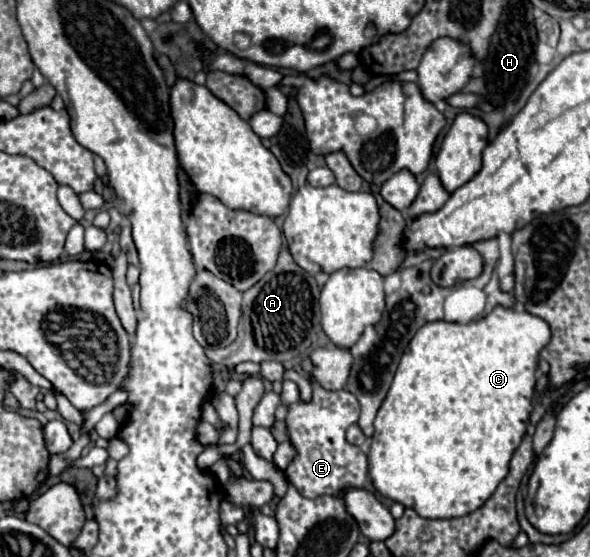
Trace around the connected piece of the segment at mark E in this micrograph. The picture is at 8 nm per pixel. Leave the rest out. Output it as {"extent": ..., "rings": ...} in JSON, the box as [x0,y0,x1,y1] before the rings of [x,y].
{"extent":[280,377,368,499],"rings":[[[310,377],[310,385],[312,385],[312,399],[308,403],[300,399],[300,391],[294,381],[284,381],[280,393],[282,403],[288,407],[286,425],[290,431],[290,441],[296,449],[296,457],[290,461],[284,473],[288,483],[292,483],[296,489],[300,485],[304,489],[300,491],[300,495],[308,499],[320,495],[342,497],[346,489],[360,489],[368,473],[368,461],[362,449],[346,441],[346,429],[358,421],[360,405],[358,399],[348,389],[328,391],[320,387],[314,381],[314,377]]]}

